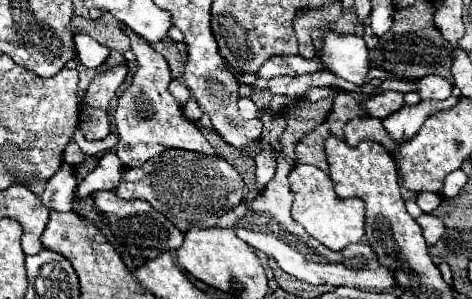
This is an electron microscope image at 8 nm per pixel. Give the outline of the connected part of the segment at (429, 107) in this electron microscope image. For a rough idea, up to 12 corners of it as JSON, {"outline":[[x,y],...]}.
{"outline":[[454,96],[442,104],[404,104],[384,128],[394,140],[412,138],[432,112],[452,108]]}

